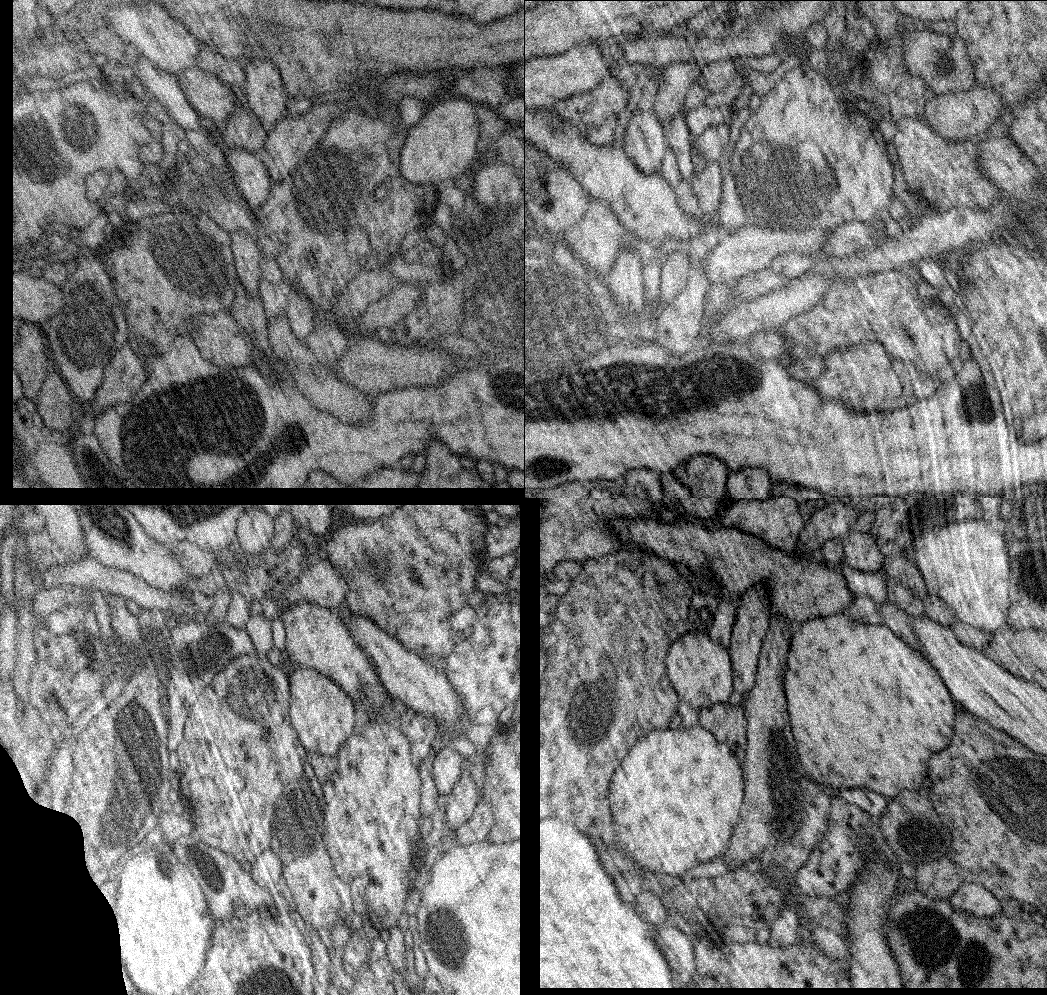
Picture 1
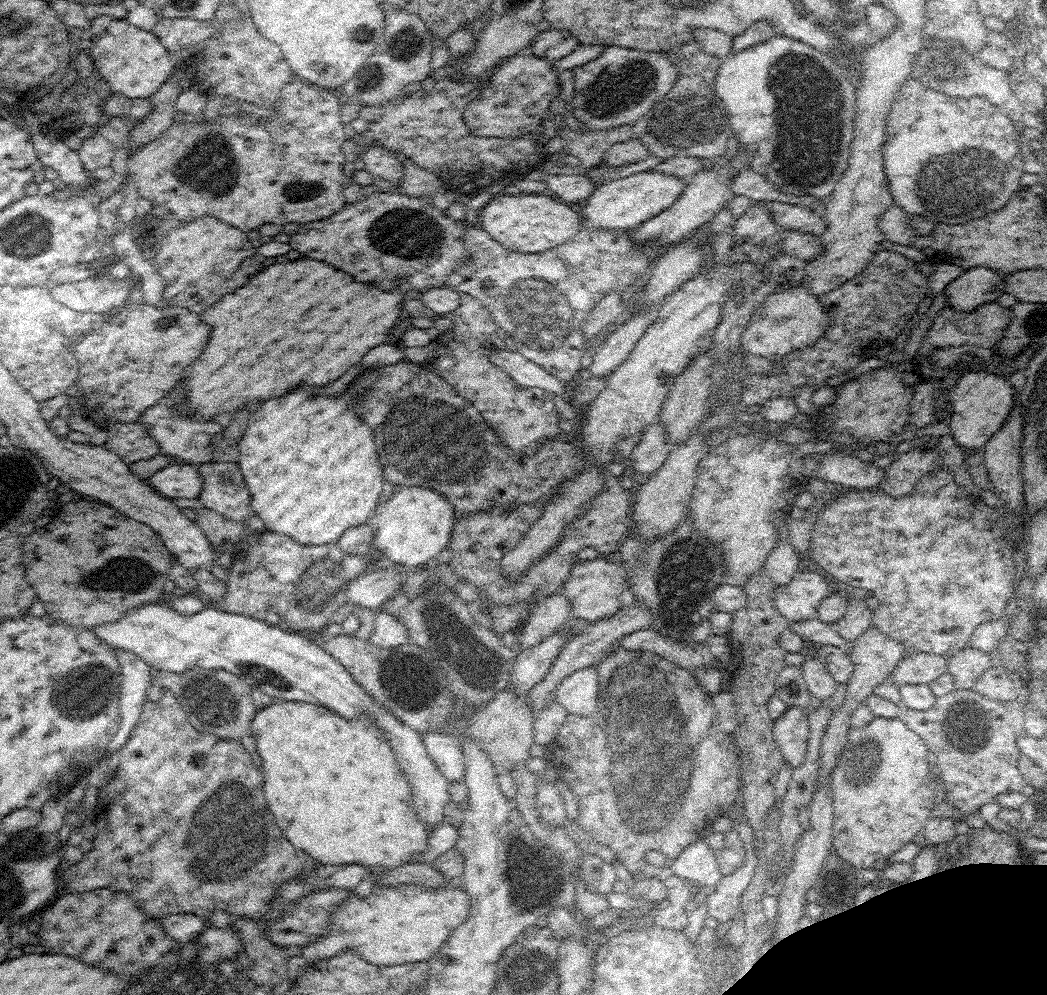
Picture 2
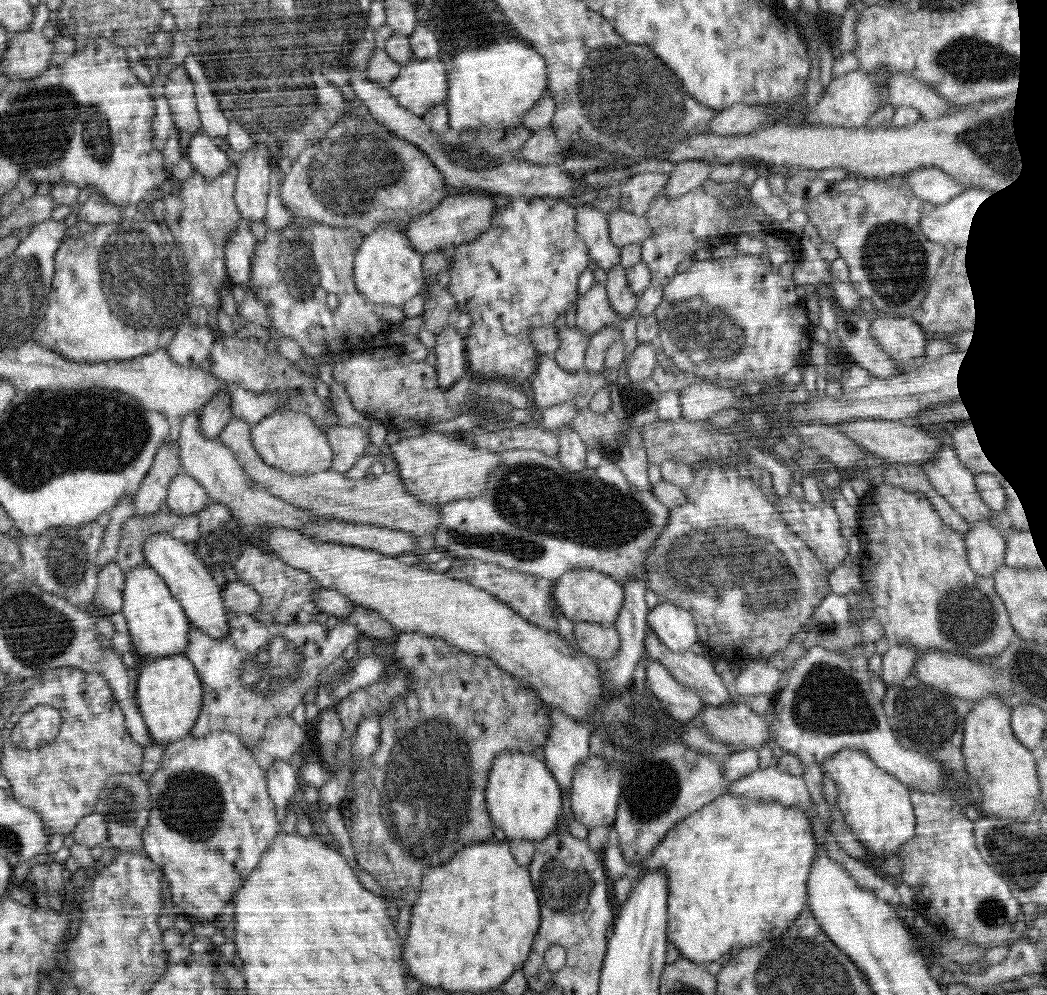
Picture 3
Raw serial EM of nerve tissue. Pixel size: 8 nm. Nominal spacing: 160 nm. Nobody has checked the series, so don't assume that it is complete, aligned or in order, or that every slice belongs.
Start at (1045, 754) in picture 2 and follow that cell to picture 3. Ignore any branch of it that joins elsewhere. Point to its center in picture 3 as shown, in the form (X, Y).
(687, 174)

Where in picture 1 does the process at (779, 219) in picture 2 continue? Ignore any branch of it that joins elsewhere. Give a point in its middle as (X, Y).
(254, 530)

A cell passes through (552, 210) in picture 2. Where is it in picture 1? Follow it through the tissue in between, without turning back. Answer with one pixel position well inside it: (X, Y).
(321, 714)

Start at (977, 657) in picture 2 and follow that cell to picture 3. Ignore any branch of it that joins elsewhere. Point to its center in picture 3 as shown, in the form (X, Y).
(626, 228)

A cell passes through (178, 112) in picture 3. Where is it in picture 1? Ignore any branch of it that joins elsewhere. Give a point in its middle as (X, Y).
(212, 98)

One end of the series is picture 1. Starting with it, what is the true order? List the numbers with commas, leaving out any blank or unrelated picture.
1, 3, 2

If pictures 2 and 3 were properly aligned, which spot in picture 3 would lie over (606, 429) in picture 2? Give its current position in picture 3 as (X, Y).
(388, 585)

